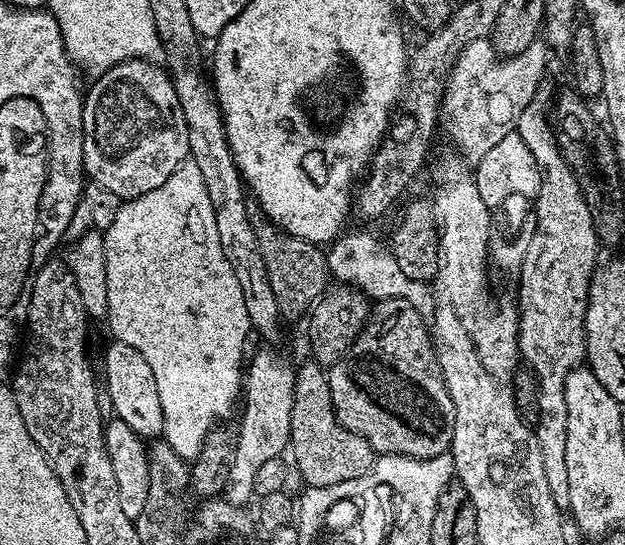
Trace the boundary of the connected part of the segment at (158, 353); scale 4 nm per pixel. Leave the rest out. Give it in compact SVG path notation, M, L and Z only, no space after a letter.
M186 160L155 192L147 192L138 198L130 198L122 201L121 206L115 212L115 221L103 230L106 252L107 274L107 308L109 315L107 324L113 329L112 337L123 344L131 344L143 360L151 368L153 386L157 389L157 403L161 405L163 416L163 440L180 458L195 460L203 448L205 438L210 430L218 425L220 418L225 418L234 410L239 402L239 389L243 384L243 358L241 353L245 350L245 341L251 335L251 323L247 316L247 304L243 300L243 288L239 288L239 279L235 277L235 268L227 260L223 252L223 244L219 244L219 232L215 229L215 208L211 208L211 196L207 196L207 186L203 184L203 176L199 173L199 167L192 160Z

